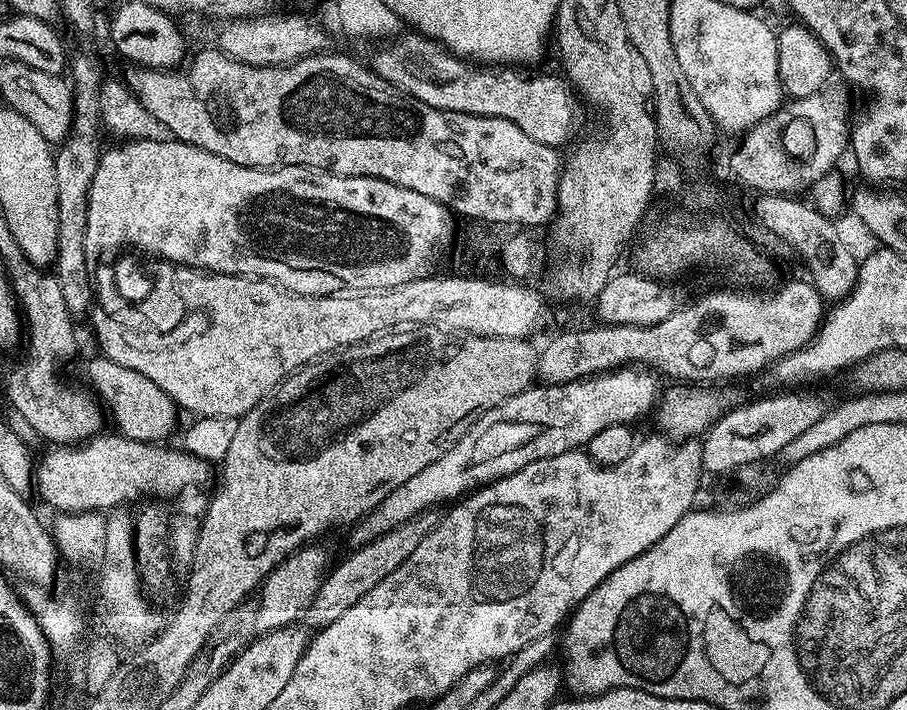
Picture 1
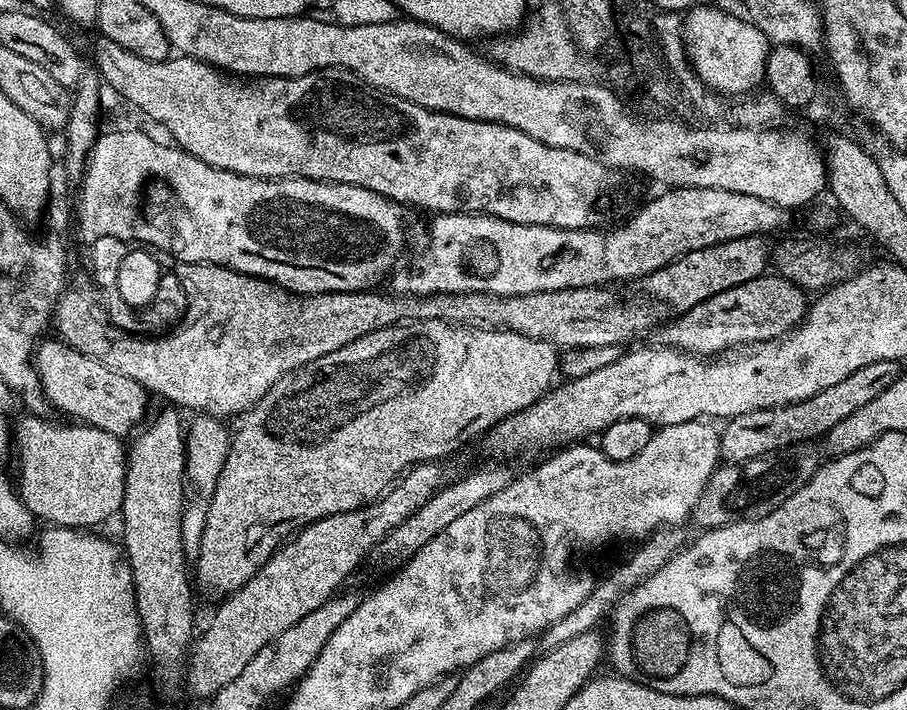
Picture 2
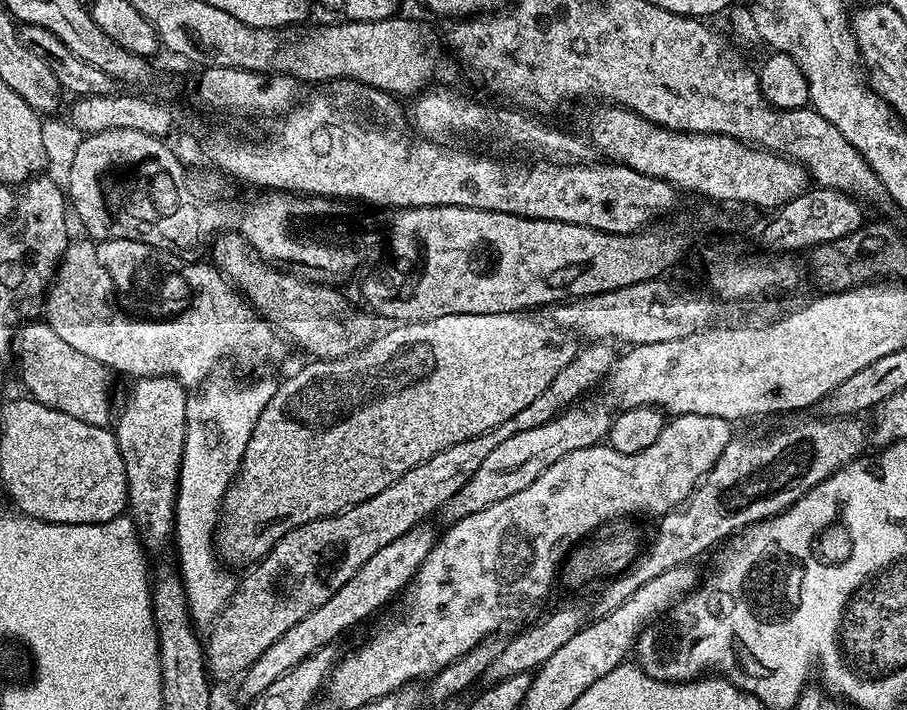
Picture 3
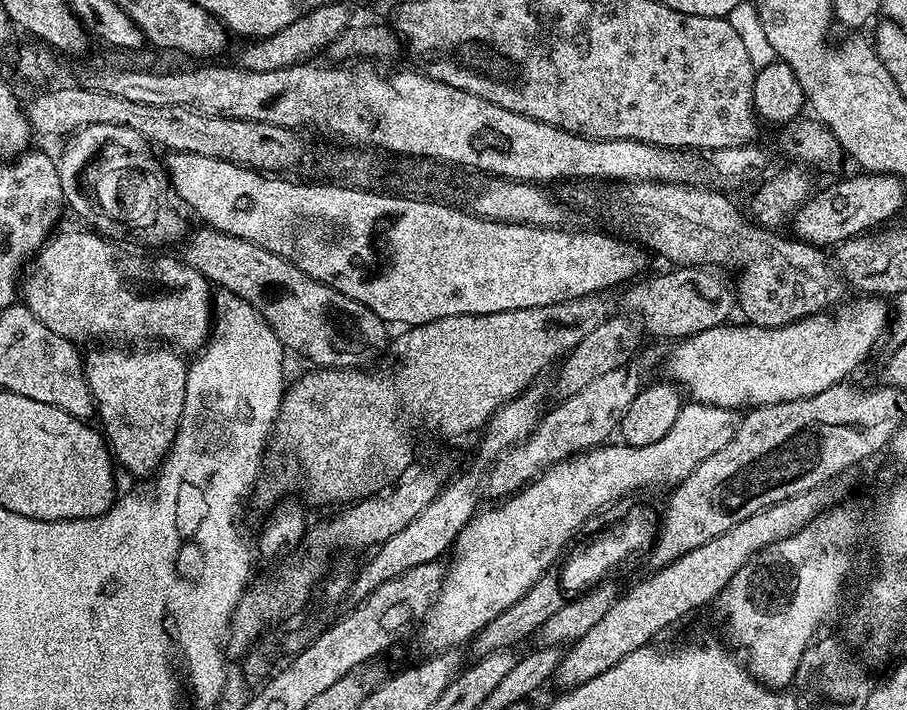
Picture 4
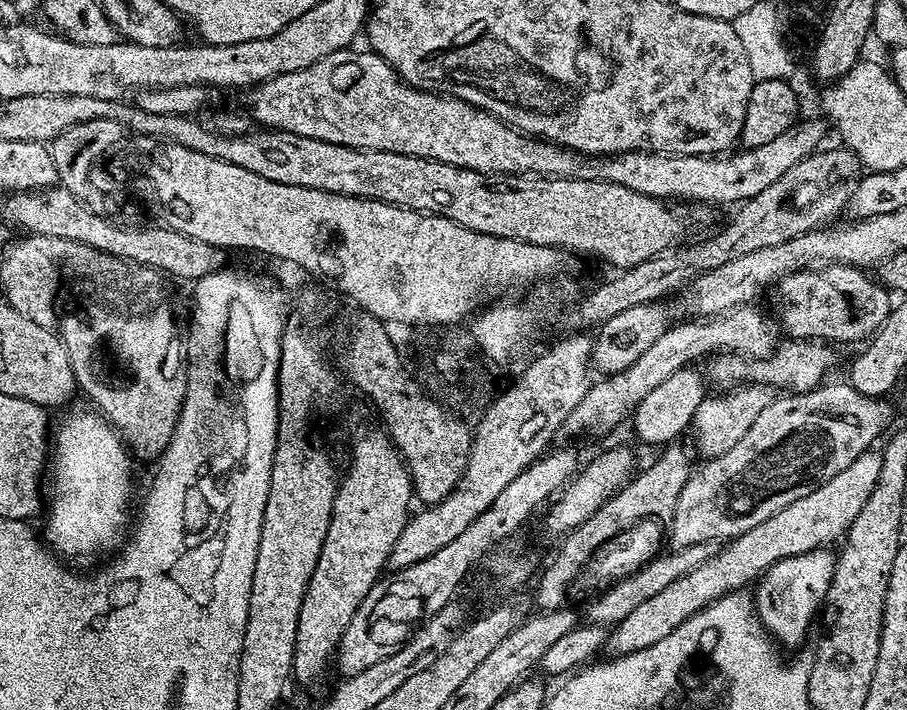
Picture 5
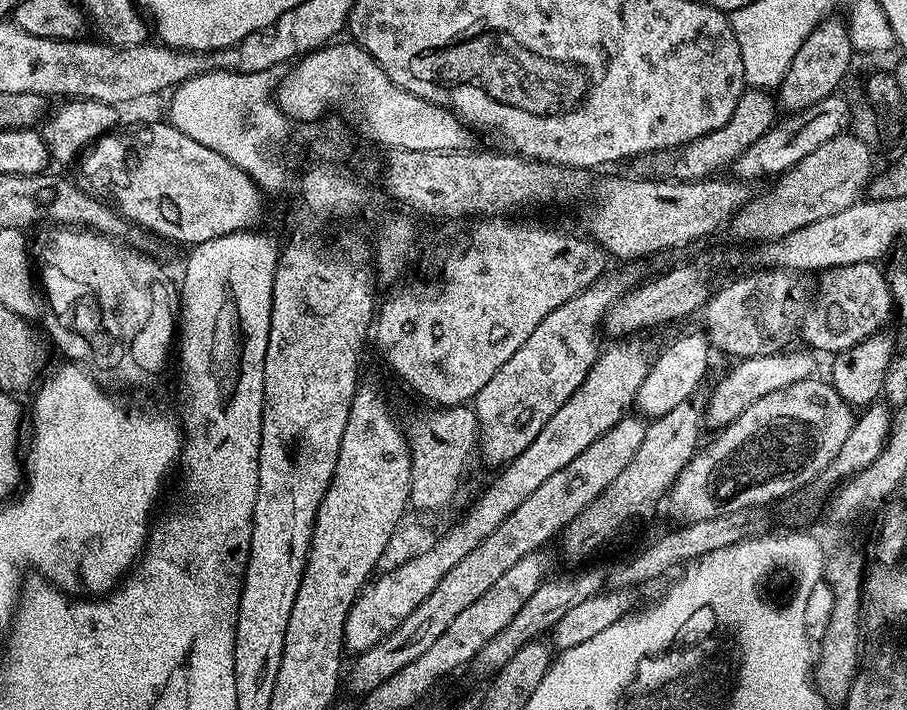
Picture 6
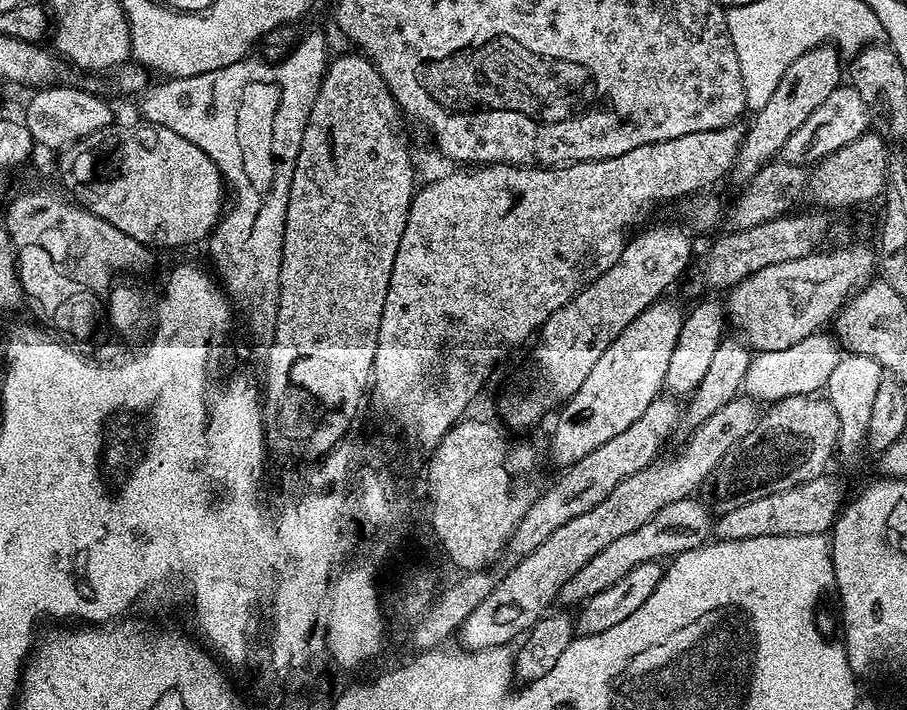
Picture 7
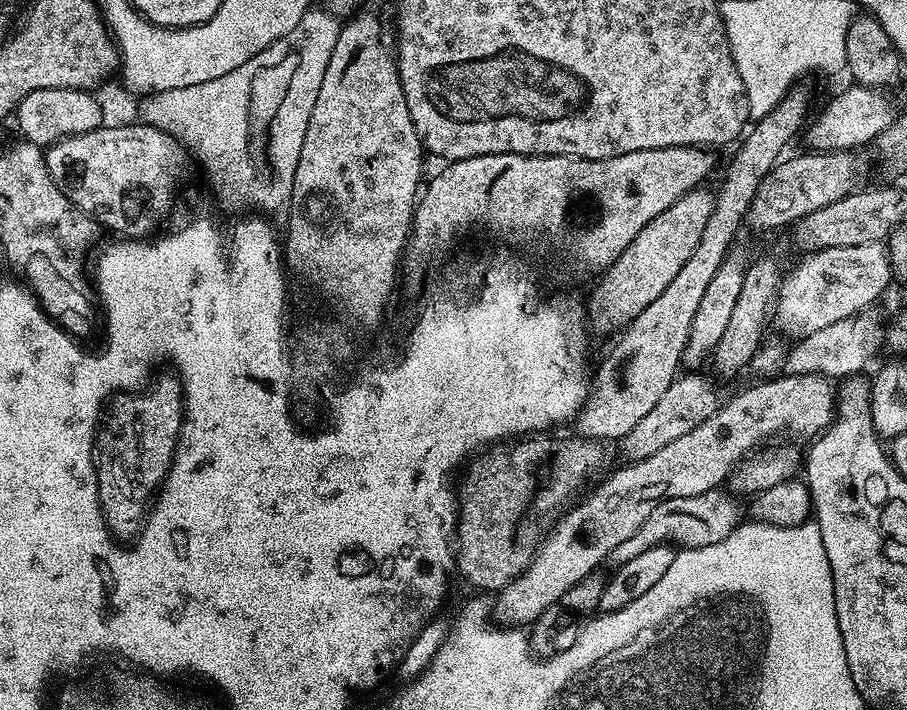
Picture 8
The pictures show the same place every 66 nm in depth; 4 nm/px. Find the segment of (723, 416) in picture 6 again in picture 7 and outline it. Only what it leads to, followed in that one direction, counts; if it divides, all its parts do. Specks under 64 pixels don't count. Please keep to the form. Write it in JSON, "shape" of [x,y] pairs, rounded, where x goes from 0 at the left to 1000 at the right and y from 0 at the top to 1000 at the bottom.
{"shape":[[[911,468],[891,472],[864,493],[834,496],[822,521],[817,548],[826,562],[840,563],[843,569],[856,568],[862,559],[894,556],[912,542],[927,500],[922,476],[914,469],[911,472]]]}

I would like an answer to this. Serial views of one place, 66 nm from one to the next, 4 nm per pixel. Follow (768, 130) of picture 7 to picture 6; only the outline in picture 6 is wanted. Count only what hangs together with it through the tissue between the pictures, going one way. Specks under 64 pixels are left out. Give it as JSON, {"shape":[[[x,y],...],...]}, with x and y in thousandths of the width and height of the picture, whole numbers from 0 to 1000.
{"shape":[[[922,25],[910,28],[890,51],[889,59],[881,66],[868,96],[868,104],[858,125],[861,154],[865,154],[869,161],[883,159],[918,134],[937,96],[939,79],[942,80],[942,69],[934,35],[929,30],[922,30]]]}

